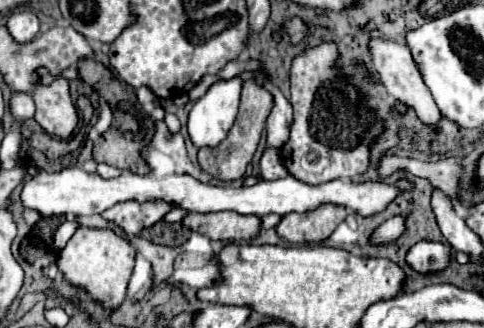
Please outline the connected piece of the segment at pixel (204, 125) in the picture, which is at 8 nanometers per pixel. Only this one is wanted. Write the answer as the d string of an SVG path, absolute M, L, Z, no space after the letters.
M235 76L231 80L217 80L199 100L193 102L187 130L191 142L197 148L219 146L227 136L237 116L241 86L241 76Z

